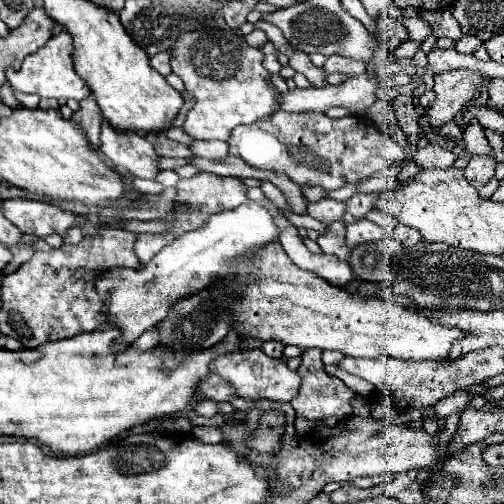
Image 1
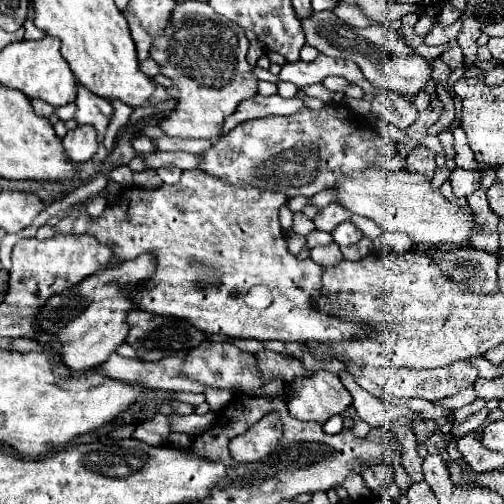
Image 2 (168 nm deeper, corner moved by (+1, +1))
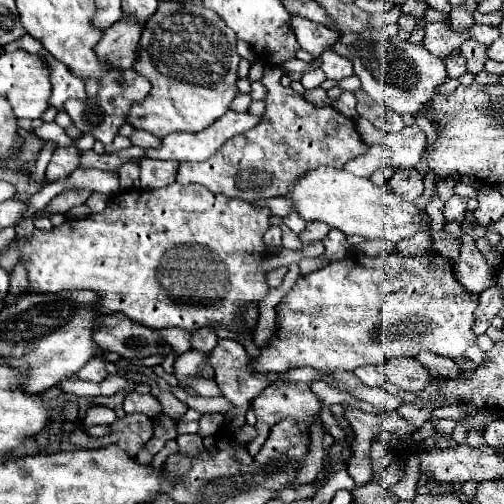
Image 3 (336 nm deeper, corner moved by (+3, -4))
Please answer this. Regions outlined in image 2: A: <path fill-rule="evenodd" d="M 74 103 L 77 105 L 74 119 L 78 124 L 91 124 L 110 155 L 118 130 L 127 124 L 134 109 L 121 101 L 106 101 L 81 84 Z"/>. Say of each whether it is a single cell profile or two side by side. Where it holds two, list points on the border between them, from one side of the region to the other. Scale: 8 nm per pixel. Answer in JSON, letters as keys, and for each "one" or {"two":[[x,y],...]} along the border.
{"A":{"two":[[111,102],[112,116],[106,125],[103,138],[100,140]]}}

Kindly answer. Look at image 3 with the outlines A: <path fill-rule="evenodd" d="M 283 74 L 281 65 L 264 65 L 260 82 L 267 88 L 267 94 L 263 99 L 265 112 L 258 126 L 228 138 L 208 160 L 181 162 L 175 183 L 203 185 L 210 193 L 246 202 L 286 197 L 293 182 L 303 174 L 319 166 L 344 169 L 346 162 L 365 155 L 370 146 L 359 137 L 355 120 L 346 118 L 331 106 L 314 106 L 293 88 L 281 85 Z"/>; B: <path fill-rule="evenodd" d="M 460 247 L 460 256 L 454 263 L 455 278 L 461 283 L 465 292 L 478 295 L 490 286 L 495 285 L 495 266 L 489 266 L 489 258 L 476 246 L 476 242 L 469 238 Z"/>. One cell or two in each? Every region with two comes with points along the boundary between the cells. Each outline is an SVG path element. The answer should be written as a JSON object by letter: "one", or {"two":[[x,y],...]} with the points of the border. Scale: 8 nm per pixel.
{"A":"one","B":"one"}

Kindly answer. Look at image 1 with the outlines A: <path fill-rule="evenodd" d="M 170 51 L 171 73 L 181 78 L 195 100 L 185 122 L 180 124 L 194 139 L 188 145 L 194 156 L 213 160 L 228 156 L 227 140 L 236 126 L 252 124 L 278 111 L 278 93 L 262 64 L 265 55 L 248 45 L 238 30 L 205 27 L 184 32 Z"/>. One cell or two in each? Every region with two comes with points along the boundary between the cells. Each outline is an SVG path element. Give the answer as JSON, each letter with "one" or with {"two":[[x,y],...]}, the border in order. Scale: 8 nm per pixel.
{"A":{"two":[[194,139],[222,140],[226,142]]}}

